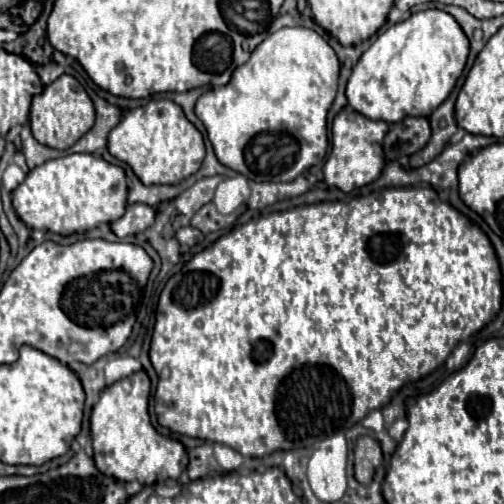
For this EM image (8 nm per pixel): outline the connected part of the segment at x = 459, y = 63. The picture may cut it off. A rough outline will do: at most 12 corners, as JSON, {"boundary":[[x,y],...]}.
{"boundary":[[439,8],[387,28],[355,64],[363,116],[429,116],[469,56]]}

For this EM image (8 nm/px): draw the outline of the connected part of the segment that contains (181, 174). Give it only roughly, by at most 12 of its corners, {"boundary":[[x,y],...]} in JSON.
{"boundary":[[173,100],[123,116],[109,152],[143,184],[199,170],[201,132]]}

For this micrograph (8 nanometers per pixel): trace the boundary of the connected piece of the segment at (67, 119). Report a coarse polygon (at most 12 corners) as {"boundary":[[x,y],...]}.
{"boundary":[[63,74],[33,98],[37,142],[67,150],[93,126],[85,88]]}

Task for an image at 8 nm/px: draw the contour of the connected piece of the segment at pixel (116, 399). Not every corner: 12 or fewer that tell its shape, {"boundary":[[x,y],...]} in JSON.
{"boundary":[[145,370],[91,412],[95,466],[121,482],[177,480],[185,446],[159,434]]}

